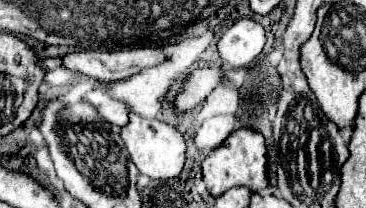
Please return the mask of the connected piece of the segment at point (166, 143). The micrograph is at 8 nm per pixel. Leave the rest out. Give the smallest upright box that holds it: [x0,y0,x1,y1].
[121,111,185,181]

